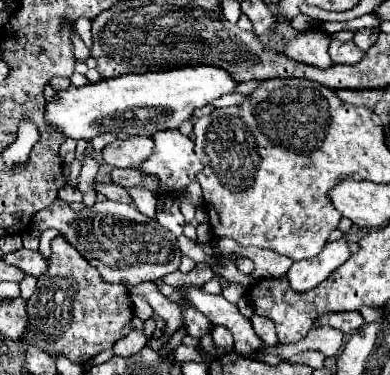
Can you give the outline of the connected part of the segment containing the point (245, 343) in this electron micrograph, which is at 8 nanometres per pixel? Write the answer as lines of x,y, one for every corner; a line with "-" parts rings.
188,287
186,297
214,325
222,325
234,335
234,351
240,355
254,355
266,349
266,343
256,335
250,319
244,317
238,307
228,303
222,295
210,295
198,287

